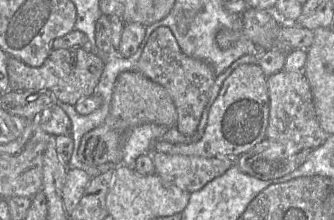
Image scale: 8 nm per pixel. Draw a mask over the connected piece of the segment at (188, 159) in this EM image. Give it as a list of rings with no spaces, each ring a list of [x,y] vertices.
[[[152,152],[155,173],[165,182],[193,193],[236,163],[227,156],[201,157]]]

